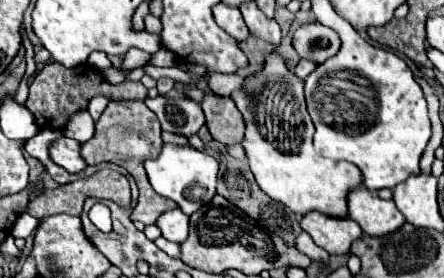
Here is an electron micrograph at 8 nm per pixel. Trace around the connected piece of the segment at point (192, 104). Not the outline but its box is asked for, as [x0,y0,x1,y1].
[144,97,204,135]

